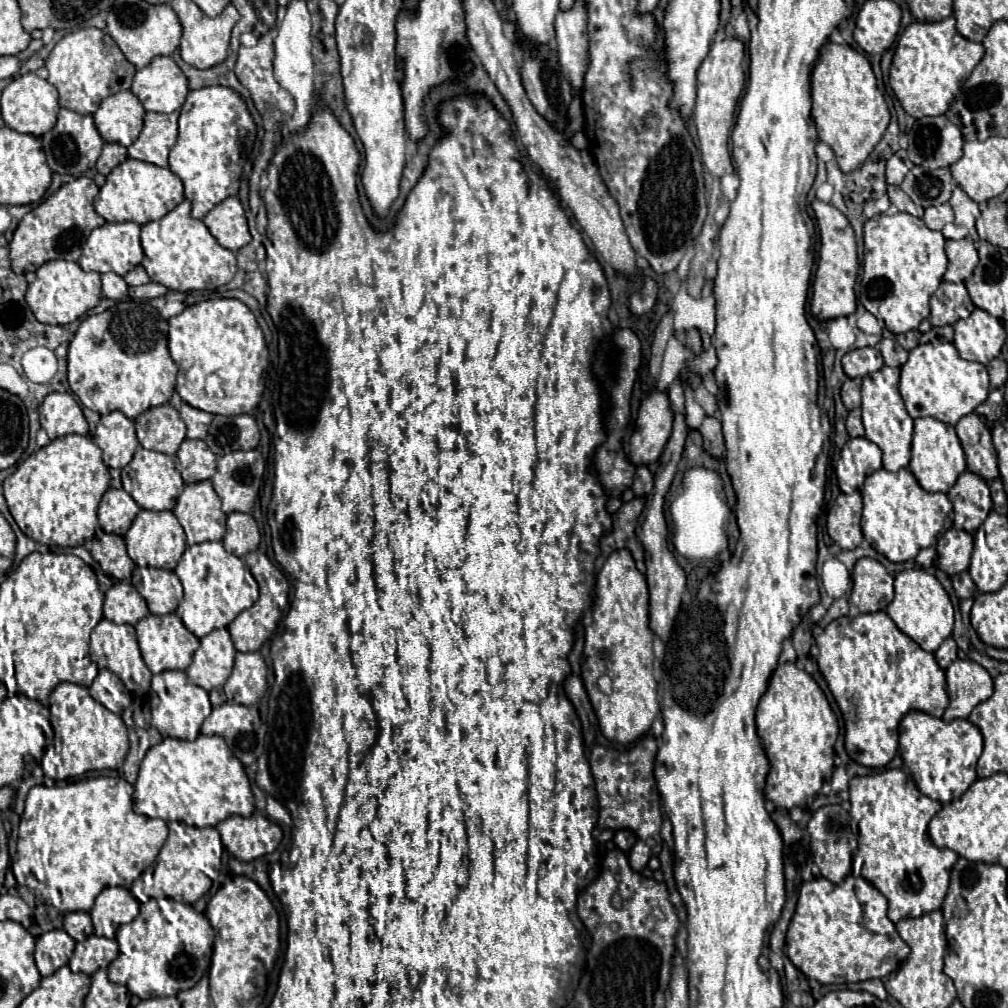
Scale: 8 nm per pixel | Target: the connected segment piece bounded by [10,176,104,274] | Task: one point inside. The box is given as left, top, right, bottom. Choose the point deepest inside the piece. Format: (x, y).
(59, 227)

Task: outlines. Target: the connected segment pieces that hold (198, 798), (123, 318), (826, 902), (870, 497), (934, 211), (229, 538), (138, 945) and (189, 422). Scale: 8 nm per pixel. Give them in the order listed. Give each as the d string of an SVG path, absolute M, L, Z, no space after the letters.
M198 736L194 742L164 738L150 748L134 784L134 812L150 818L176 820L188 826L216 826L228 816L252 816L254 794L242 762L220 736Z
M122 300L102 314L82 320L68 348L68 382L80 402L98 412L114 410L136 418L148 408L166 404L176 386L178 366L168 352L168 322L148 300Z
M852 874L842 884L832 884L826 878L804 882L788 926L784 952L796 968L820 984L884 978L910 954L908 944L888 920L886 908L886 898L870 882Z
M880 468L870 474L862 486L864 512L862 512L862 534L870 546L884 554L890 562L906 562L916 558L922 548L934 546L944 526L944 520L952 512L952 504L942 492L926 492L916 482L908 468L888 472Z
M940 204L940 206L930 206L924 212L924 224L930 230L942 230L944 224L954 222L954 210L950 208L950 204Z
M242 512L228 514L226 536L222 544L226 552L236 554L236 556L244 556L256 550L260 544L260 532L258 532L258 524L252 518L252 514L242 514Z
M151 898L150 902L146 902L146 904L142 904L140 906L140 914L130 922L130 924L124 924L124 926L120 926L118 928L118 932L116 932L116 941L119 946L119 954L118 958L108 966L108 978L112 980L112 982L116 982L116 984L122 984L122 986L128 986L128 990L132 992L132 994L136 994L138 998L156 998L156 996L176 996L178 992L182 992L182 990L188 990L188 988L192 988L202 976L204 976L204 972L210 968L210 954L212 954L212 942L214 942L214 930L212 930L212 926L210 926L210 922L208 922L208 918L204 916L204 914L200 914L200 912L196 912L190 904L184 904L179 902L174 902L174 900L170 900L170 898L160 898L160 900L156 900Z
M182 404L180 408L180 418L184 420L186 424L186 436L188 438L198 438L198 440L204 440L206 434L208 434L208 426L212 422L212 414L208 412L202 412L198 408L192 408L190 404Z

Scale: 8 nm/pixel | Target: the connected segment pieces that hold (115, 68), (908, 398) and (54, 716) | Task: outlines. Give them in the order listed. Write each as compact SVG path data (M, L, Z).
M82 28L66 34L46 58L46 68L48 82L54 84L60 94L60 106L78 114L94 114L106 96L128 90L134 78L134 66L124 58L110 34L98 28Z
M934 342L920 344L910 350L908 362L900 368L900 394L912 418L932 416L944 424L954 426L966 414L972 414L978 404L988 398L988 372L978 362L968 362L958 356L954 344Z
M62 682L50 694L50 722L54 737L47 747L40 766L44 774L54 780L80 777L88 770L118 770L124 764L128 752L128 736L122 718L114 712L106 712L98 704L86 686Z

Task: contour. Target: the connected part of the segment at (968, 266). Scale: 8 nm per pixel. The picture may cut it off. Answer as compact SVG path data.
M970 238L946 240L946 256L948 256L948 270L944 274L944 280L948 282L968 280L978 264L978 252Z

